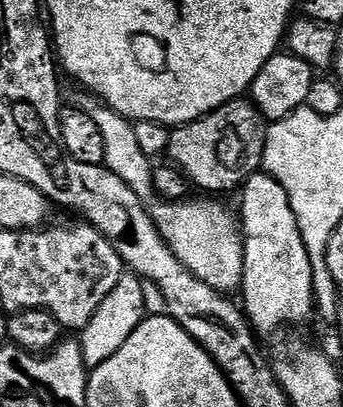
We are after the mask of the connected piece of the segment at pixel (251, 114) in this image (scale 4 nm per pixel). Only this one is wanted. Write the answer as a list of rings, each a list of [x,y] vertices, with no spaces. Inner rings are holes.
[[[240,97],[221,105],[192,123],[174,128],[167,155],[197,188],[203,191],[231,191],[242,188],[250,175],[263,166],[268,124],[250,98]]]

